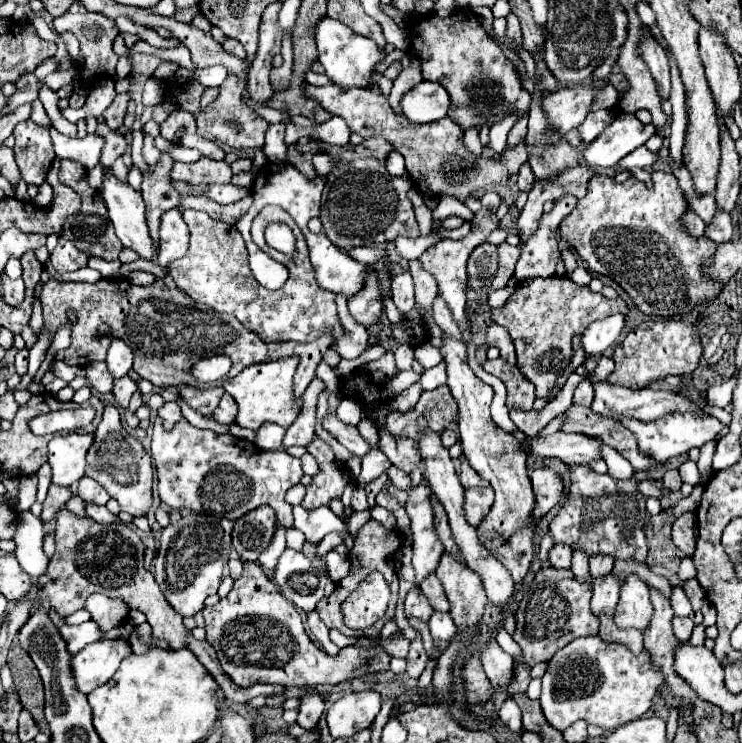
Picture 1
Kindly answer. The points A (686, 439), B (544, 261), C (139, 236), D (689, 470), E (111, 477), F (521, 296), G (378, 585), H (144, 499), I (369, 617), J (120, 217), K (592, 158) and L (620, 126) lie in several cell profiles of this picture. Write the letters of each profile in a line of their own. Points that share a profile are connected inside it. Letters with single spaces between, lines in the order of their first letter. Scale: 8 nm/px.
A
B
C J
D
E H
F
G I
K L

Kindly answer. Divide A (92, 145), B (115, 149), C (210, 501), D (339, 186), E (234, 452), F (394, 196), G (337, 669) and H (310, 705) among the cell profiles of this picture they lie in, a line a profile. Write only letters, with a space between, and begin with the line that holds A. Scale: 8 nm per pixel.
A
B
C E
D F
G
H

